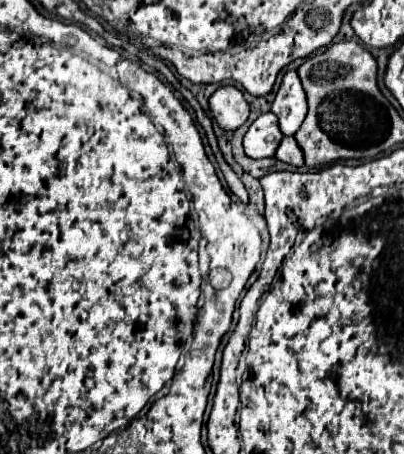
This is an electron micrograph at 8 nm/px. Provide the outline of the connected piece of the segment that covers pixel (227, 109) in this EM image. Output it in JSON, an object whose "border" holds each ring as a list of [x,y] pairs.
{"border":[[[232,85],[218,87],[208,99],[208,105],[210,105],[214,121],[226,131],[238,129],[248,119],[248,113],[250,113],[250,107],[242,91]]]}

